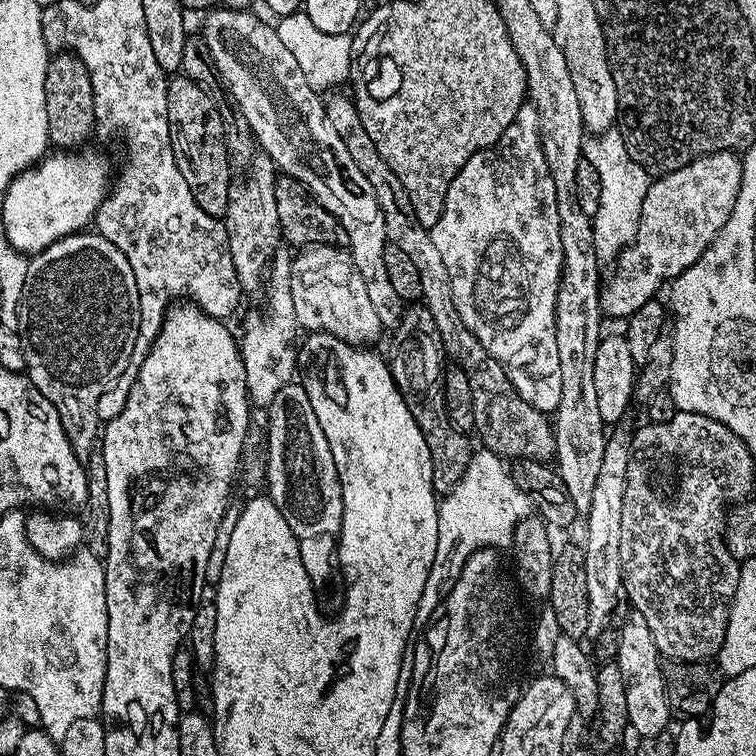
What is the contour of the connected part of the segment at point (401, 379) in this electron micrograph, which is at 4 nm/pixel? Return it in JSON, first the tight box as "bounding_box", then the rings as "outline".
{"bounding_box":[390,331,470,494],"outline":[[[431,331],[428,332],[406,333],[392,348],[390,367],[396,389],[403,394],[414,422],[418,422],[428,447],[428,453],[434,461],[436,475],[434,487],[437,493],[444,494],[463,474],[470,457],[470,449],[468,450],[468,444],[464,441],[467,439],[461,433],[455,432],[446,418],[443,391],[428,392],[435,384],[437,387],[442,380],[442,364],[439,364],[442,352],[438,347],[437,337]]]}

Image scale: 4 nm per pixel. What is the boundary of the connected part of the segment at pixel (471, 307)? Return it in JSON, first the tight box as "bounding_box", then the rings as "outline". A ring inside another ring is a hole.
{"bounding_box":[430,106,564,414],"outline":[[[525,106],[518,110],[518,114],[516,115],[515,122],[506,129],[502,135],[498,138],[498,142],[493,144],[490,148],[484,148],[480,152],[475,152],[474,155],[469,158],[466,162],[466,166],[462,166],[462,170],[458,173],[457,176],[450,182],[450,186],[448,187],[448,193],[446,194],[446,198],[444,199],[444,209],[442,210],[442,214],[440,215],[440,221],[436,223],[433,228],[430,230],[430,235],[432,241],[434,242],[434,246],[438,246],[438,254],[442,254],[442,258],[446,262],[446,266],[448,267],[448,273],[450,274],[450,286],[452,287],[452,301],[455,302],[456,309],[458,310],[458,314],[462,318],[462,322],[468,328],[469,337],[474,341],[477,340],[478,343],[481,344],[482,347],[485,348],[486,351],[489,352],[490,355],[493,356],[494,359],[500,363],[500,368],[504,371],[504,376],[509,380],[511,391],[515,392],[522,399],[526,401],[530,406],[536,408],[538,411],[543,412],[545,414],[555,413],[556,409],[559,406],[560,401],[562,400],[562,377],[559,374],[559,362],[558,362],[558,349],[557,349],[557,339],[555,337],[555,306],[556,306],[556,295],[560,286],[562,285],[562,273],[564,270],[564,256],[562,254],[561,242],[560,242],[560,219],[558,218],[558,214],[554,211],[553,205],[551,203],[540,205],[538,200],[540,196],[540,176],[542,180],[542,173],[545,171],[544,167],[544,151],[540,149],[540,120],[539,114],[536,109],[532,106]]]}

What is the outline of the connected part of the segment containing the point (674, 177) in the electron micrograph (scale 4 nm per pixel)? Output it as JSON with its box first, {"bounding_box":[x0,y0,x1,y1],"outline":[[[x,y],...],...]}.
{"bounding_box":[638,149,743,276],"outline":[[[724,149],[696,157],[686,166],[651,181],[642,204],[644,220],[638,240],[644,260],[654,266],[656,262],[658,266],[662,264],[664,274],[674,272],[680,276],[698,260],[729,220],[743,178],[743,161],[735,151]]]}

